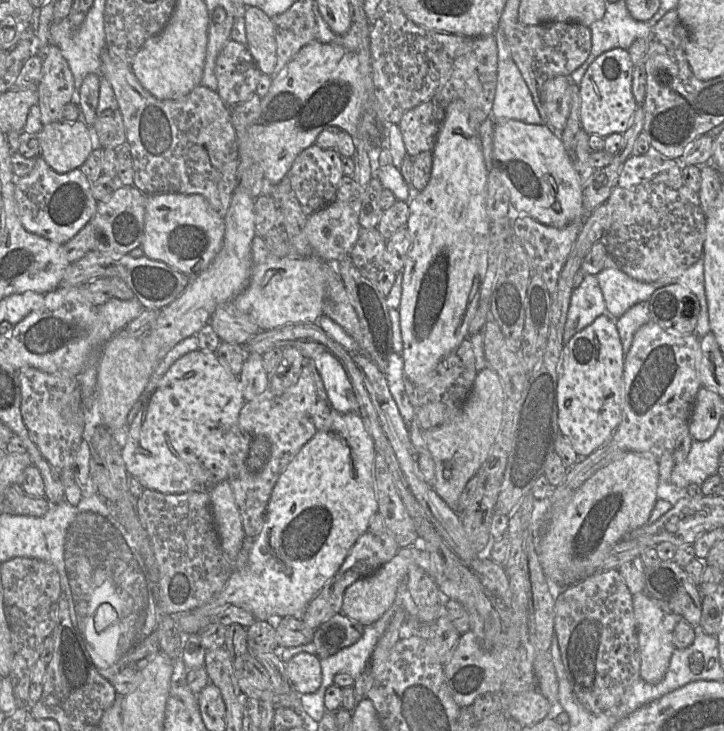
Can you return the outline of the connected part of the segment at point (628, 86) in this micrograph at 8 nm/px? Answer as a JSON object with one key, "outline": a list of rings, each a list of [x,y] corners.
{"outline":[[[613,48],[598,56],[588,67],[579,86],[581,128],[589,135],[603,138],[613,133],[624,134],[638,107],[632,93],[634,65],[623,48]]]}

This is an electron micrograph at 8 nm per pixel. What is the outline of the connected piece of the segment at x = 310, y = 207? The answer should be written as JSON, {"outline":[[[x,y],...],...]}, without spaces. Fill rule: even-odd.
{"outline":[[[313,144],[295,158],[287,175],[302,210],[308,216],[329,205],[336,198],[337,188],[344,176],[341,155],[335,149],[323,149]]]}

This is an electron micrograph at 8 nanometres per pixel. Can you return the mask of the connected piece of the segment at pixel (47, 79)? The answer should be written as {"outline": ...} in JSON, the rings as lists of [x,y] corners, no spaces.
{"outline":[[[49,43],[44,50],[42,76],[38,85],[41,122],[59,121],[62,108],[71,103],[75,91],[73,74],[58,46]]]}

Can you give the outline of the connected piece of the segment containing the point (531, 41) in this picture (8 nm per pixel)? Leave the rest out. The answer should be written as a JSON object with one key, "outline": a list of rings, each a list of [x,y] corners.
{"outline":[[[553,21],[538,25],[523,25],[516,22],[509,31],[508,44],[512,58],[532,94],[542,123],[547,123],[543,85],[556,76],[570,77],[587,60],[592,48],[591,29],[575,21]]]}

